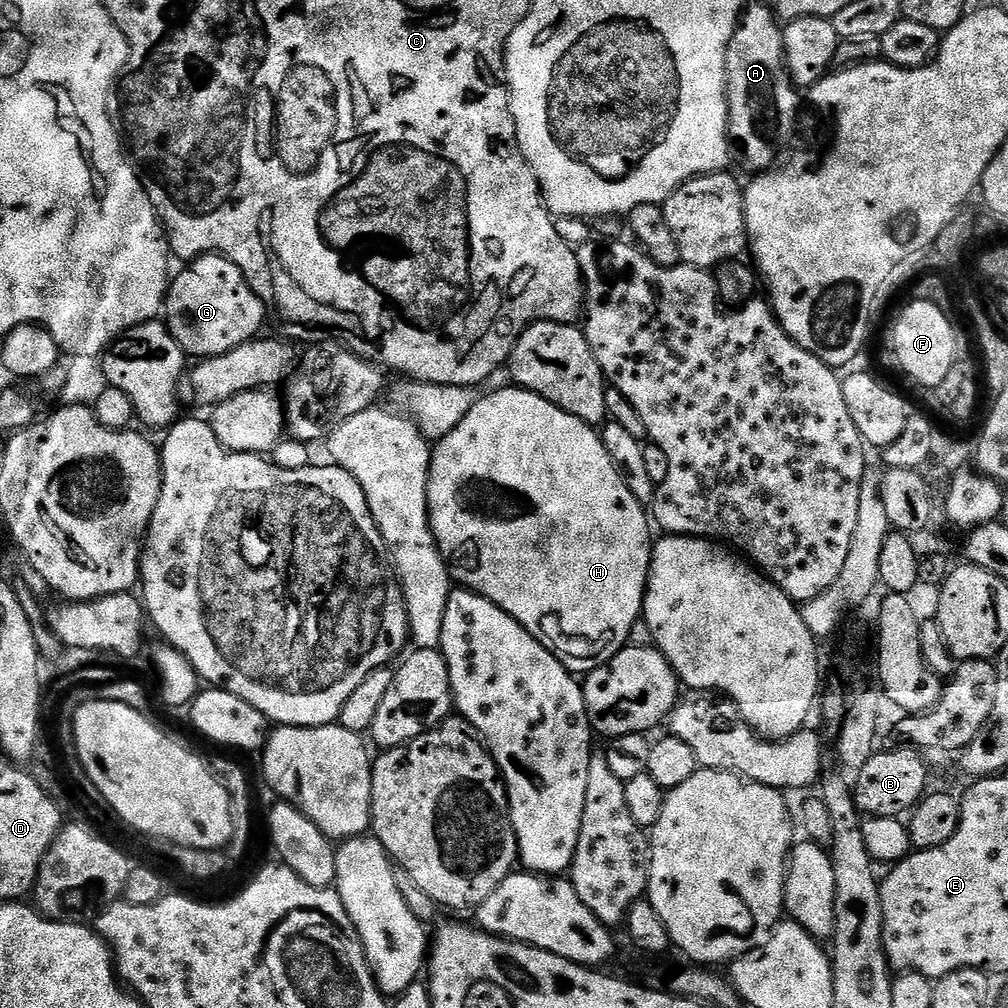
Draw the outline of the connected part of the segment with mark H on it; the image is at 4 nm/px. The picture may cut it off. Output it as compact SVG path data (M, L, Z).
M509 386L497 392L481 395L474 406L474 410L470 410L470 414L466 414L466 418L462 418L462 422L458 422L458 426L454 426L454 430L450 430L450 434L446 434L446 438L442 438L432 449L432 461L428 471L428 517L432 523L432 537L436 540L436 545L440 547L440 555L444 557L444 562L448 566L453 581L465 589L477 592L479 596L486 597L487 600L494 602L502 610L506 610L506 614L513 616L532 637L538 642L542 642L542 646L546 646L546 650L550 650L550 654L554 654L554 658L558 658L558 662L562 662L562 666L566 666L569 672L573 674L593 672L595 668L600 668L606 662L610 662L610 658L618 655L631 641L628 639L632 636L632 627L635 626L636 620L638 624L644 610L644 591L648 588L648 571L652 565L652 546L654 543L652 532L654 533L654 528L650 523L650 516L645 505L640 504L638 498L634 498L634 494L630 494L626 482L618 474L618 470L610 458L610 454L606 454L606 446L601 433L593 425L574 418L574 414L566 414L566 410L562 410L557 404L546 402L546 398L528 392L525 388L519 386Z

